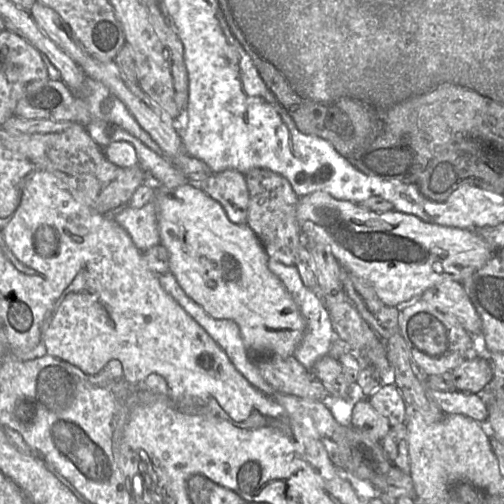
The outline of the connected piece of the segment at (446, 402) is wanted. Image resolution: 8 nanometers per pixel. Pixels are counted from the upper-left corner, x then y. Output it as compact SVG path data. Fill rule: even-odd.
M427 388L427 394L445 414L461 414L480 422L488 417L487 405L481 393Z

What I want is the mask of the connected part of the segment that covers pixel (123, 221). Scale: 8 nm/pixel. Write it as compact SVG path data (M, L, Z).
M155 201L140 208L125 206L113 214L113 219L127 231L140 251L160 245Z

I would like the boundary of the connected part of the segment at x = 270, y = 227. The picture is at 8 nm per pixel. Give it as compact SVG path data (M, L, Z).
M265 168L249 170L245 180L249 192L245 223L254 231L270 259L294 265L301 246L301 229L296 217L300 197L286 178Z

